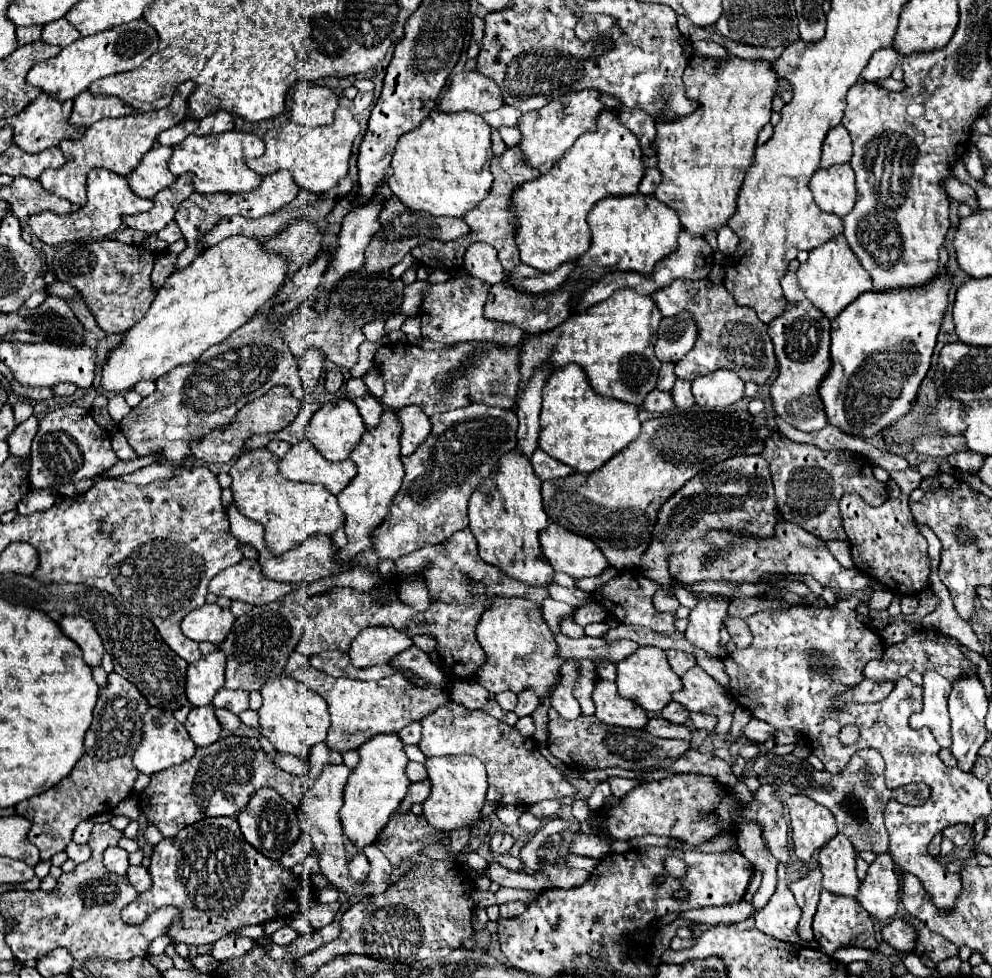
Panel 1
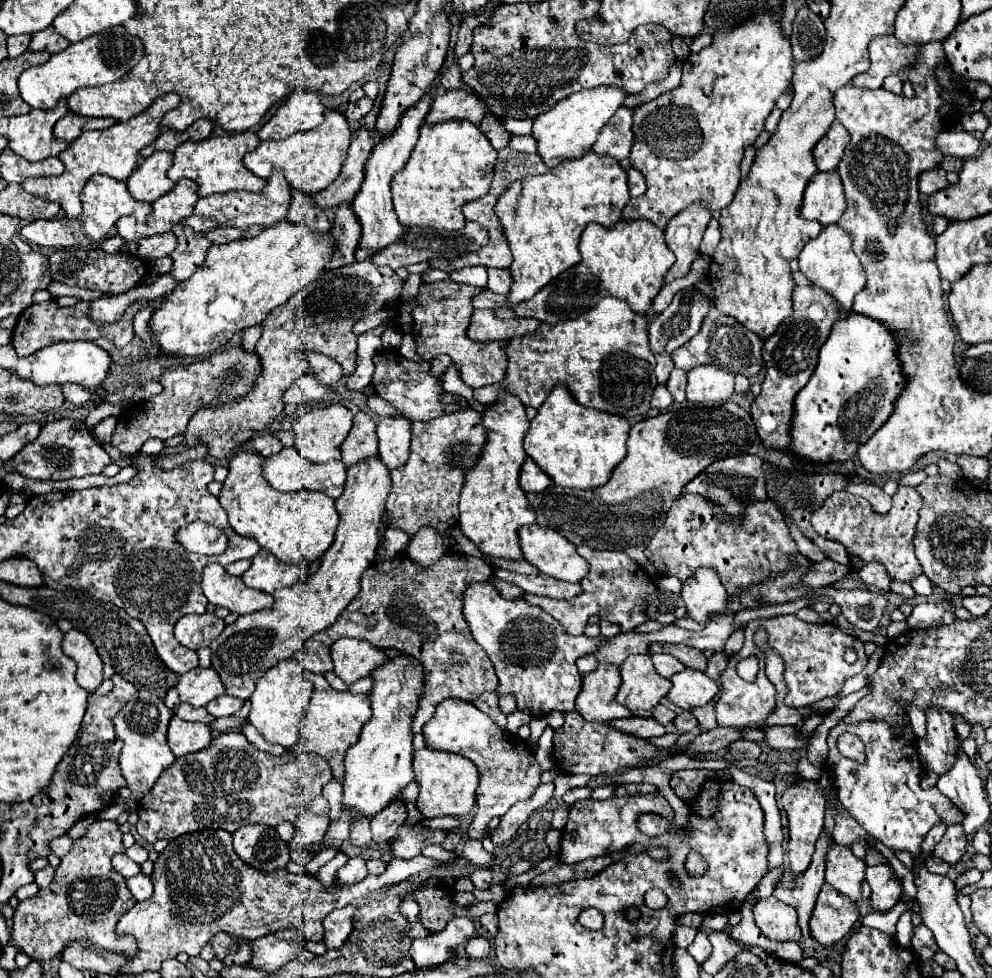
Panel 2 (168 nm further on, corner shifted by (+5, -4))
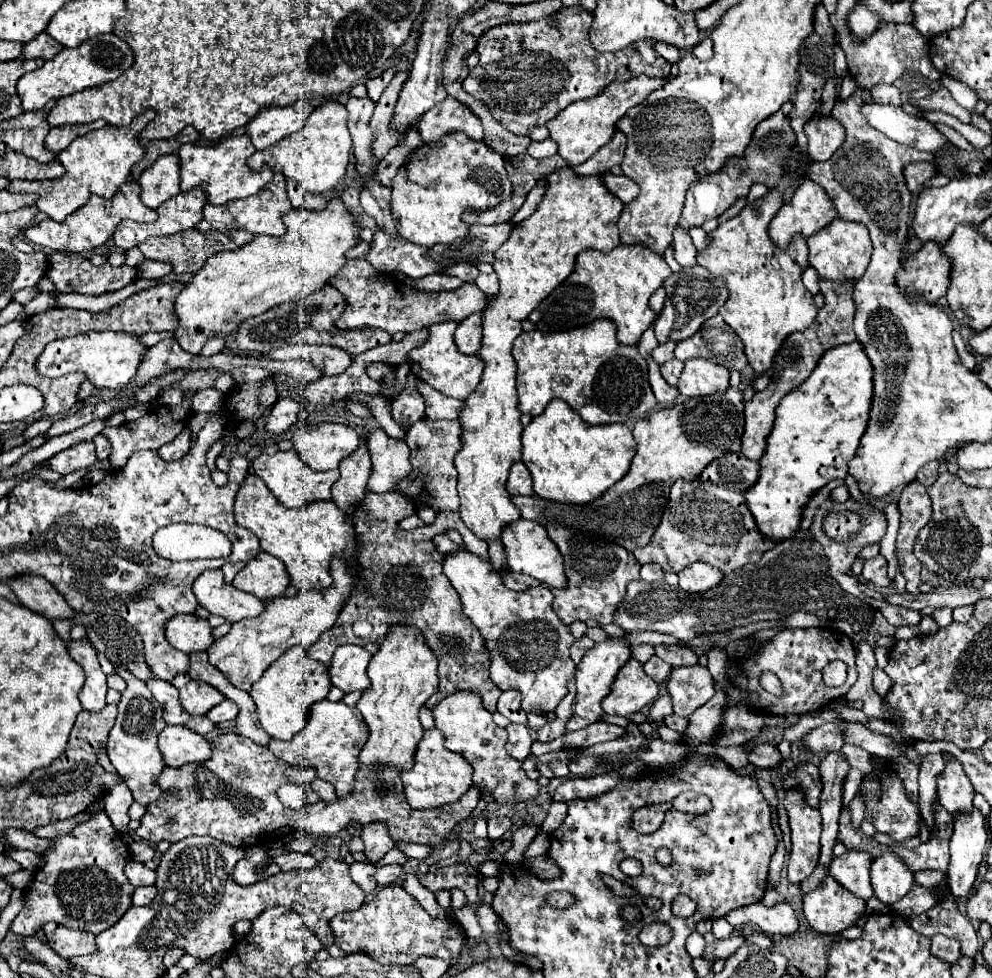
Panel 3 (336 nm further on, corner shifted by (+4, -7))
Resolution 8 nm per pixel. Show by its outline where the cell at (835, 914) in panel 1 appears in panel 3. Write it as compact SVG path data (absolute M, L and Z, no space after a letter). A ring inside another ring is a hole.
M827 875L825 881L803 897L803 911L817 933L835 935L855 925L865 911L865 901L853 897L843 885Z

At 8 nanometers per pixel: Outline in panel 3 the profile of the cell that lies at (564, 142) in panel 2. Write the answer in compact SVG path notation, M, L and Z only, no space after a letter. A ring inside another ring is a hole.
M639 75L625 83L613 83L613 85L605 87L597 97L591 97L585 101L575 101L567 109L563 109L553 121L549 121L549 125L545 125L549 129L549 137L559 145L557 153L567 161L569 167L581 165L613 137L615 123L627 113L627 109L639 105L641 101L645 101L645 97L651 91L661 89L663 85L665 85L665 79L653 79L653 77Z

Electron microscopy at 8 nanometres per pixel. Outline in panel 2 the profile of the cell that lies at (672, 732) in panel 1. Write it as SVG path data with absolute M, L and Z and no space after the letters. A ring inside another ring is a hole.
M630 716L630 718L622 718L616 722L608 722L610 728L620 730L624 734L632 734L636 738L654 738L654 736L664 736L666 730L664 726L660 726L654 718L638 718L638 716Z

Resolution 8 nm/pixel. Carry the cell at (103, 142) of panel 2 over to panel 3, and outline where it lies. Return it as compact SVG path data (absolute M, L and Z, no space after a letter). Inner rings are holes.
M145 111L137 115L131 125L127 127L111 127L105 125L99 131L91 131L85 137L77 137L67 149L59 153L59 161L65 167L65 175L59 179L47 179L47 181L27 181L19 179L9 183L9 191L13 193L37 193L37 209L47 213L53 221L65 221L67 215L83 207L91 193L97 193L101 197L111 197L129 177L131 167L143 159L145 147L139 141L141 131L149 125L149 121L155 119L155 111Z

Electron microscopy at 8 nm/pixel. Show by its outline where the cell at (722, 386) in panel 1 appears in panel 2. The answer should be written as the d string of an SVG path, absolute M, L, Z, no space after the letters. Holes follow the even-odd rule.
M716 366L688 370L686 398L690 402L724 402L734 394L734 376Z

